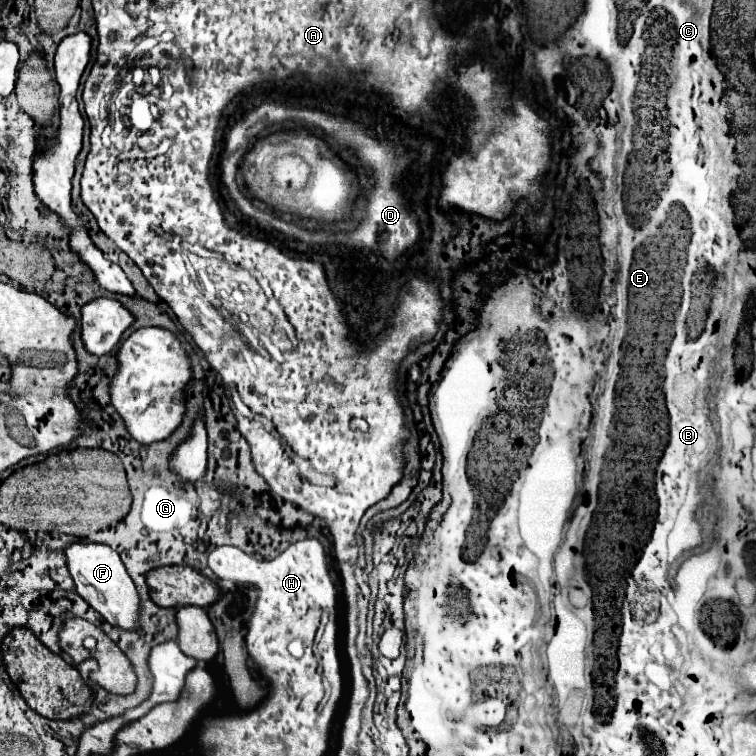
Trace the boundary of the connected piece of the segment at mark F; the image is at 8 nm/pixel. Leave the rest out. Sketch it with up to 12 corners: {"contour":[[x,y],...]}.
{"contour":[[64,547],[76,593],[108,623],[134,629],[140,599],[120,555]]}

